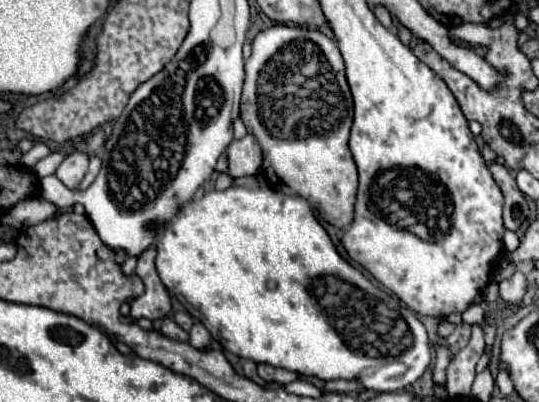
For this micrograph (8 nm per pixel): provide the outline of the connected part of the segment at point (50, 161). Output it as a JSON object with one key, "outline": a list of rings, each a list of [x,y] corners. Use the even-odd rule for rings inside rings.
{"outline":[[[52,152],[50,156],[46,156],[46,158],[42,158],[40,162],[36,162],[36,166],[32,168],[32,172],[34,172],[38,178],[44,178],[44,176],[48,176],[48,174],[54,174],[54,170],[56,170],[58,164],[62,162],[62,158],[64,158],[64,154]]]}

